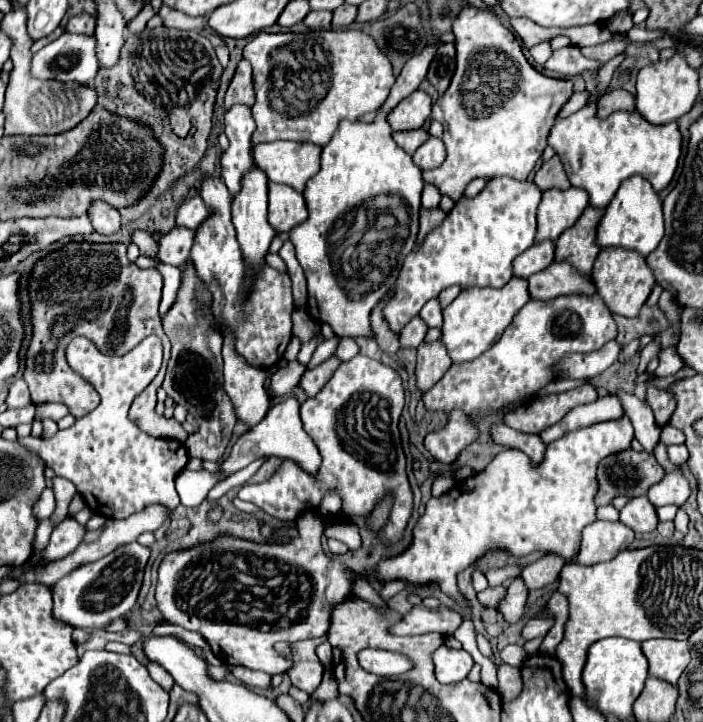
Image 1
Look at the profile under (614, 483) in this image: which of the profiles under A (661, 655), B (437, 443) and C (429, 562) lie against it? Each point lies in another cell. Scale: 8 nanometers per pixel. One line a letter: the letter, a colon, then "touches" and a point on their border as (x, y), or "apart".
A: apart
B: apart
C: touches (596, 471)

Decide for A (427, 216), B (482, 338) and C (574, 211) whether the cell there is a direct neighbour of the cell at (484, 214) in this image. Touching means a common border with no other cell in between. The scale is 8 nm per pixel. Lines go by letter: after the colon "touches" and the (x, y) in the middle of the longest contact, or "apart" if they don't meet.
A: touches (431, 229)
B: touches (487, 287)
C: touches (536, 217)

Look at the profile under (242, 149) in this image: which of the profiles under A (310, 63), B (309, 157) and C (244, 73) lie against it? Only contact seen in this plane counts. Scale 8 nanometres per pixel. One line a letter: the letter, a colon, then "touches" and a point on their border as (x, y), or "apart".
A: touches (255, 125)
B: touches (252, 157)
C: touches (238, 104)

